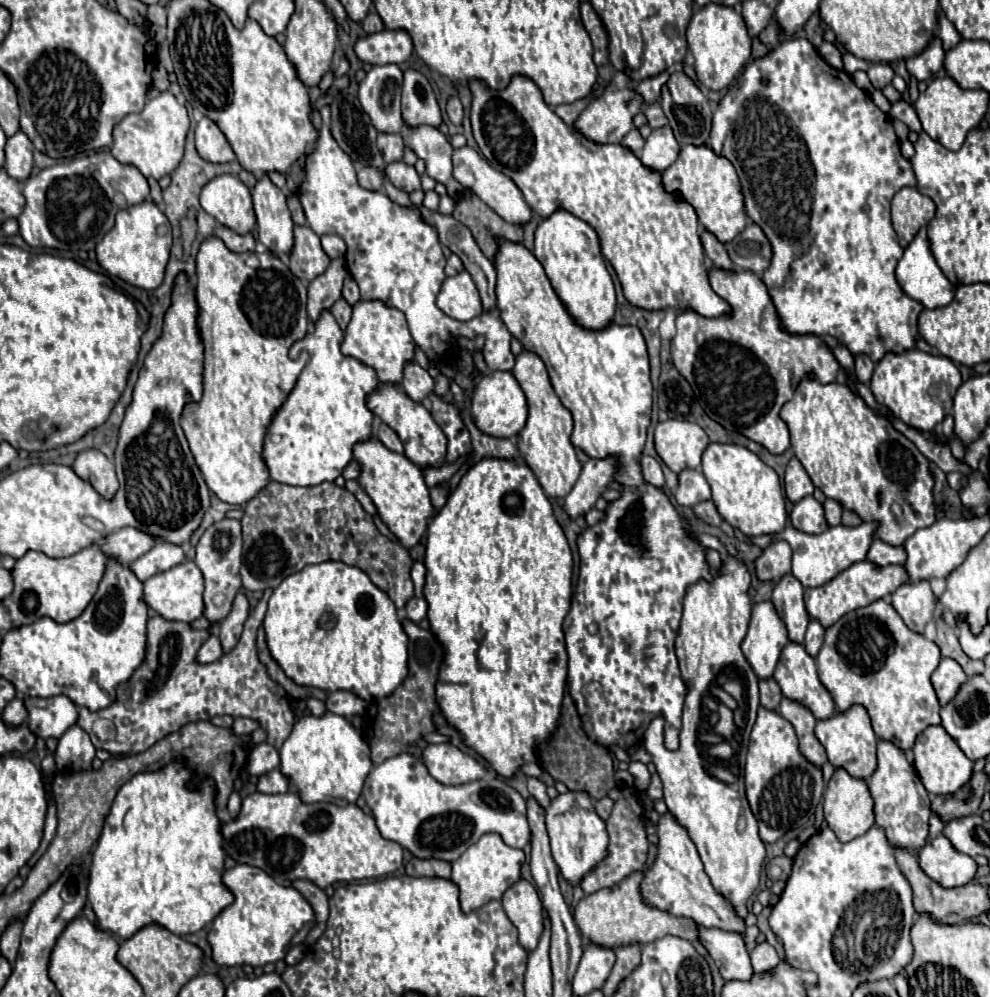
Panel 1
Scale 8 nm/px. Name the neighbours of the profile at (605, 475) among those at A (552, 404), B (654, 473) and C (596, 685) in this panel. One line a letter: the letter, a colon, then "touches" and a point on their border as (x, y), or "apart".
A: touches (574, 483)
B: apart
C: touches (605, 458)

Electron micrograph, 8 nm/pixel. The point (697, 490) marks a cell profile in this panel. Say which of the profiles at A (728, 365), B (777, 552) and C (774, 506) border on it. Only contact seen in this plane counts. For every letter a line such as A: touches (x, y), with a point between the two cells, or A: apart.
A: apart
B: apart
C: touches (707, 481)

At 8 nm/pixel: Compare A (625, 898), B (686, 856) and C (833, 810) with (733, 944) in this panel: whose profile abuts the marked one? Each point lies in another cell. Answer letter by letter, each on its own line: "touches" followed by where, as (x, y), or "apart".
A: touches (699, 939)
B: touches (721, 929)
C: apart

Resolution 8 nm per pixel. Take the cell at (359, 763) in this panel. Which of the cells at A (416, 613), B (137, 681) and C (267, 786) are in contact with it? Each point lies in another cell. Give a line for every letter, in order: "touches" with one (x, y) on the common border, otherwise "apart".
A: apart
B: touches (288, 735)
C: touches (285, 777)

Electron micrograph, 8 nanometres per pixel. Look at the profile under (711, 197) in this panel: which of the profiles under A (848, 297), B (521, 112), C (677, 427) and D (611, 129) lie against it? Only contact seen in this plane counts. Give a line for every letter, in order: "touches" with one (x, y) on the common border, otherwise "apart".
A: touches (737, 178)
B: touches (681, 199)
C: apart
D: apart

